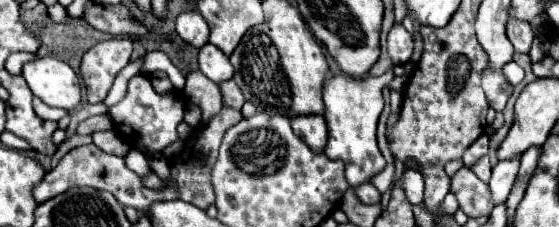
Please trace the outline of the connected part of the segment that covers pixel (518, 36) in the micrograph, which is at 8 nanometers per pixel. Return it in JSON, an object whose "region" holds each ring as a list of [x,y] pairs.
{"region":[[[510,20],[508,26],[506,26],[506,34],[508,34],[508,40],[512,42],[516,52],[528,52],[530,46],[532,46],[532,40],[536,36],[532,32],[530,24],[528,22],[520,22],[520,20]]]}

